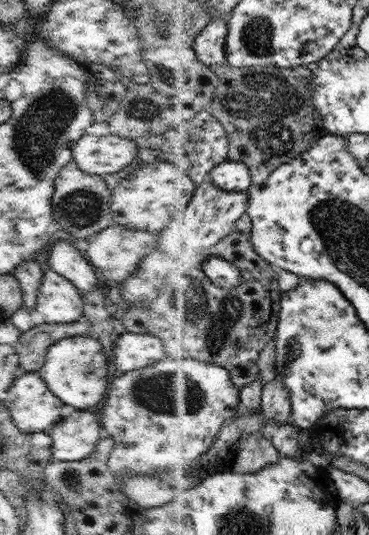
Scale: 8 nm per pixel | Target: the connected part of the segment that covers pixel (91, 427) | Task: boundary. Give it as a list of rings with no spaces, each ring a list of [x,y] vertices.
[[[69,408],[60,420],[49,429],[52,458],[55,461],[77,461],[87,458],[99,442],[100,422],[85,410]]]

